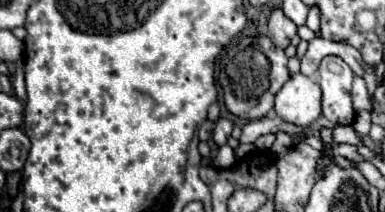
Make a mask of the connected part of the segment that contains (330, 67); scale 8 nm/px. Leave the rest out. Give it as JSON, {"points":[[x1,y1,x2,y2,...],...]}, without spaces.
{"points":[[326,56,320,64,320,88,322,88,322,116,328,118,332,124,352,124,356,118,352,106,352,80,354,72,340,56]]}

